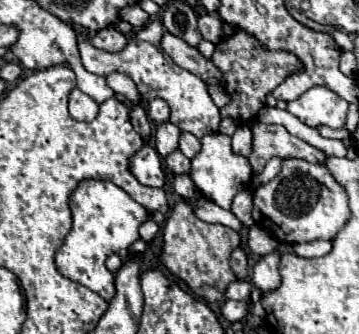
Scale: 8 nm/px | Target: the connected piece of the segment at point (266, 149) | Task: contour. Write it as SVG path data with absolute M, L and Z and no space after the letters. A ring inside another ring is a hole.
M258 121L254 123L252 133L254 133L254 147L252 153L248 155L248 161L252 165L254 175L258 175L272 157L280 157L280 159L298 157L310 163L324 163L326 159L326 155L320 149L290 135L280 125L266 125Z

